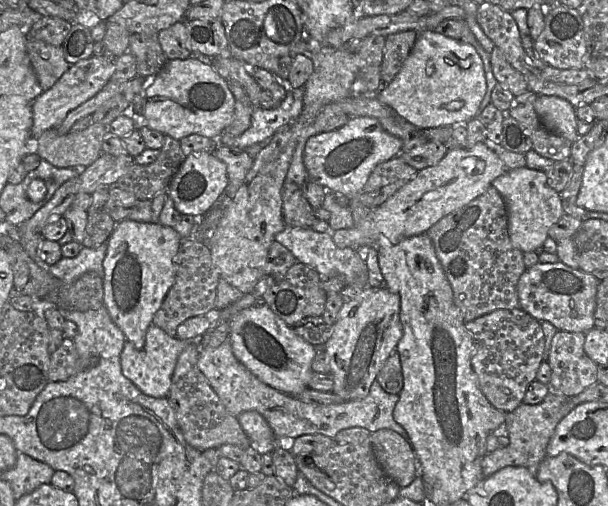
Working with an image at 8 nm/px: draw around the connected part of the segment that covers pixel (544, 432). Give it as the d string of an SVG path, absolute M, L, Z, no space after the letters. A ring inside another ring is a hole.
M551 390L545 399L537 405L520 404L514 411L507 413L504 422L510 443L500 447L490 454L486 454L482 461L484 478L492 476L508 466L526 468L534 477L537 476L541 462L547 457L547 446L560 421L574 408L574 403L568 403L572 396L564 396Z

